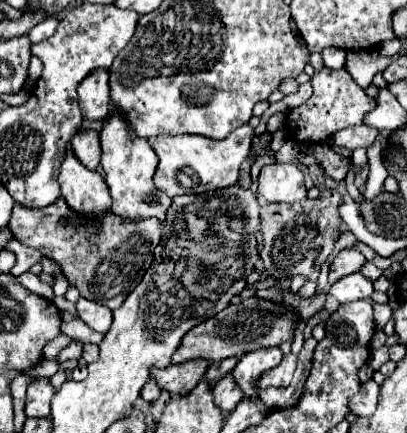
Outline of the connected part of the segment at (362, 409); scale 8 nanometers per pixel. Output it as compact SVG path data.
M367 380L361 384L361 390L349 400L349 408L357 416L371 416L375 414L379 398L379 384L375 380Z

